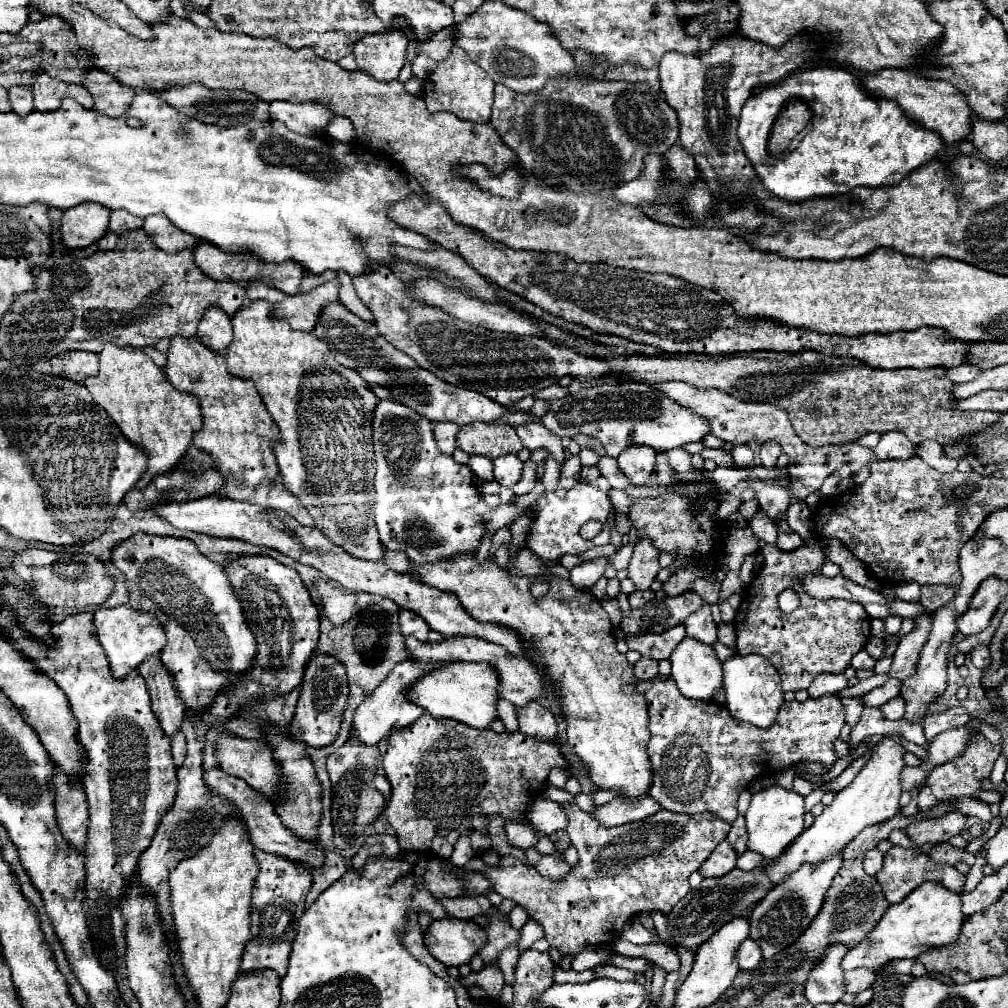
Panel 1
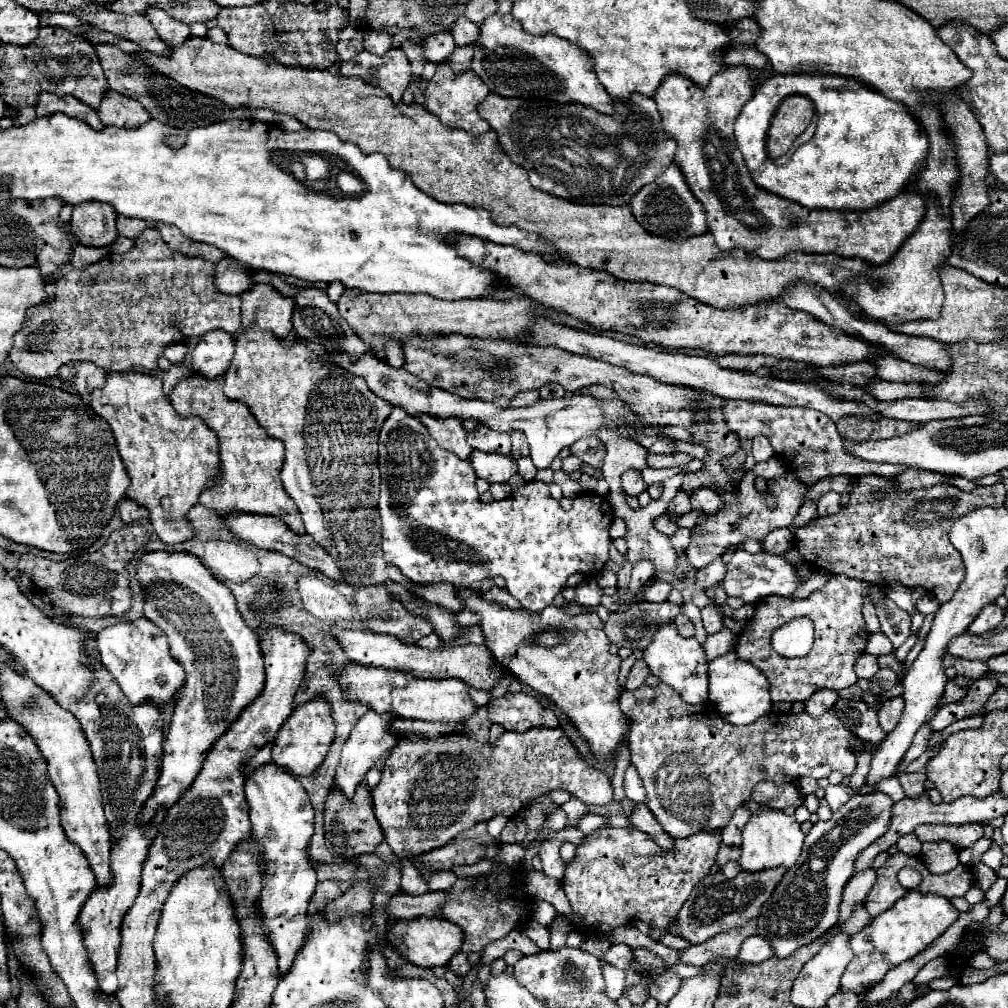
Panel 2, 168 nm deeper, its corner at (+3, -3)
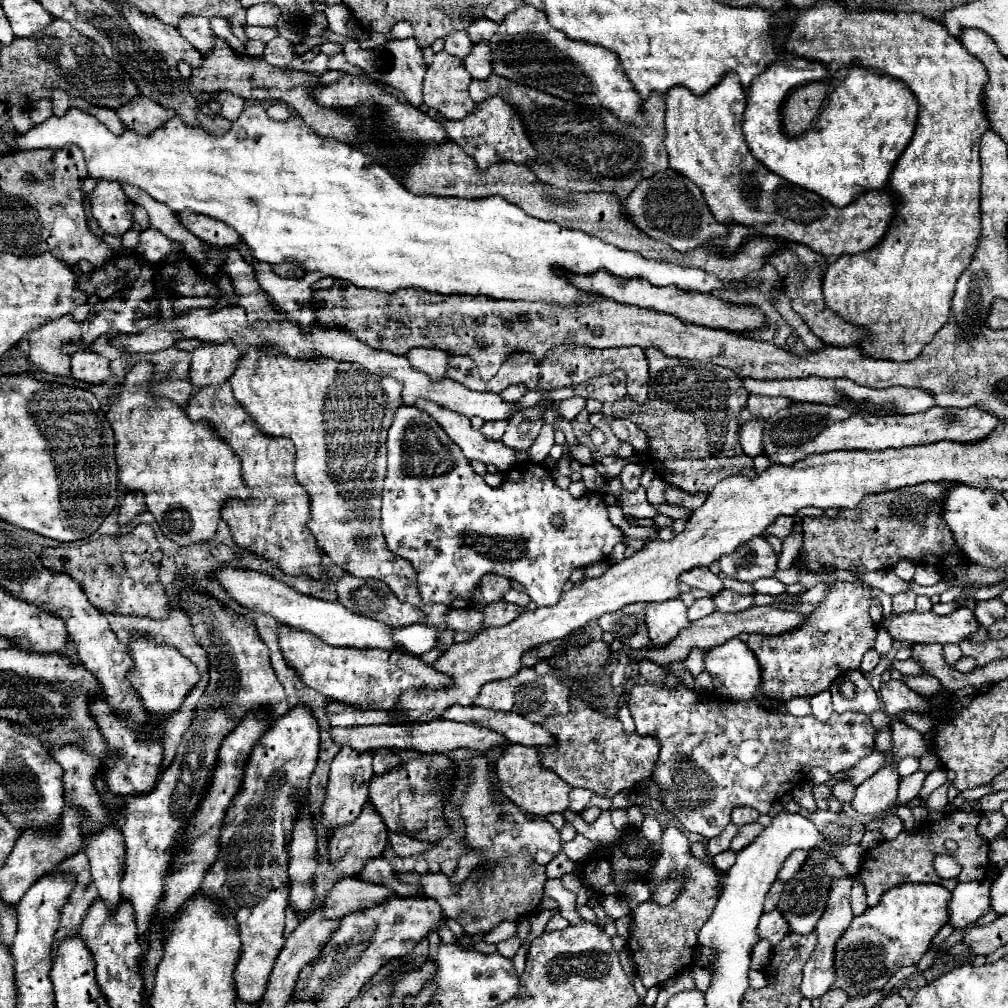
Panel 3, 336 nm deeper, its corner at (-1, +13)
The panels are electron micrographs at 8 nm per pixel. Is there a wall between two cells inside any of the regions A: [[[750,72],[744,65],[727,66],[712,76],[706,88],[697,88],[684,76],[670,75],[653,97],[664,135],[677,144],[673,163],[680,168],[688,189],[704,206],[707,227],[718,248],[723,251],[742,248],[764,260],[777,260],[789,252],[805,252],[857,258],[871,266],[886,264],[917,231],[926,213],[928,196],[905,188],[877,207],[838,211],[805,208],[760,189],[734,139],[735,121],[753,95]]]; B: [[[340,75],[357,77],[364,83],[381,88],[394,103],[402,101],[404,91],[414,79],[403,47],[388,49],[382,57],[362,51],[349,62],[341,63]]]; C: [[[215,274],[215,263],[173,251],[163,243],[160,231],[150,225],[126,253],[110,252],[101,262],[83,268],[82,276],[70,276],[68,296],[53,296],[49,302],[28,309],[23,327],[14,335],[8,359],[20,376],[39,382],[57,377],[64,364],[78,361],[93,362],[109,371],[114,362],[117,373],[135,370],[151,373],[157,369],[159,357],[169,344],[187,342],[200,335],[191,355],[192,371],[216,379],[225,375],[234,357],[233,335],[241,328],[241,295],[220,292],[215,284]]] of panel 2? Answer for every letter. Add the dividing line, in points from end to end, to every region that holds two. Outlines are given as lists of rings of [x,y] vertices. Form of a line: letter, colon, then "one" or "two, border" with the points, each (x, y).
A: one
B: one
C: two, border (201, 335), (205, 331), (212, 329), (223, 330), (232, 335)

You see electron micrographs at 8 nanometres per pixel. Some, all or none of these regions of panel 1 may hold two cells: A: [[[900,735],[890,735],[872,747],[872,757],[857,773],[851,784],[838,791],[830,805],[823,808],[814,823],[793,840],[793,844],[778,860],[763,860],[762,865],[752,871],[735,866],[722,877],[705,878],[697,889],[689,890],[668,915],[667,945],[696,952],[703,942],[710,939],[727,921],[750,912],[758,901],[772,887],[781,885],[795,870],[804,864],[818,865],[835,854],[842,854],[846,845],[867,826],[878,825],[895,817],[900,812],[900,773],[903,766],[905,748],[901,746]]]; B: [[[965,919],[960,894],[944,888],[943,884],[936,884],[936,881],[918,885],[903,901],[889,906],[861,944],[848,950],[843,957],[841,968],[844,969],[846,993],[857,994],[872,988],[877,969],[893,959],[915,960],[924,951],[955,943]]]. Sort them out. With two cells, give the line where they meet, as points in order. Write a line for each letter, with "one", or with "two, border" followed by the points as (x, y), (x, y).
A: two, border (768, 860), (762, 870), (772, 886)
B: two, border (876, 971), (870, 968), (857, 967), (844, 972)

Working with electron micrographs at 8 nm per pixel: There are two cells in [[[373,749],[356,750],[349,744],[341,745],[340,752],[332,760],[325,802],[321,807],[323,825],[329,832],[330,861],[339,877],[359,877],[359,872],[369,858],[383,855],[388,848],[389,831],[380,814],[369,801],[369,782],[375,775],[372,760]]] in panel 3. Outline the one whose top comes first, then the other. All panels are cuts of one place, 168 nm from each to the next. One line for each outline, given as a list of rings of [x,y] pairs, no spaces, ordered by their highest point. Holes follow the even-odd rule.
[[[349,744],[341,745],[340,752],[332,760],[327,785],[325,802],[321,807],[323,825],[328,831],[338,825],[353,822],[362,811],[365,802],[369,801],[369,782],[375,775],[372,760],[375,751],[373,749],[356,750]]]
[[[370,801],[365,802],[362,811],[353,822],[338,825],[330,830],[328,834],[329,858],[335,865],[339,877],[359,877],[359,872],[367,864],[367,860],[383,855],[384,849],[388,848],[388,836],[388,827]]]

